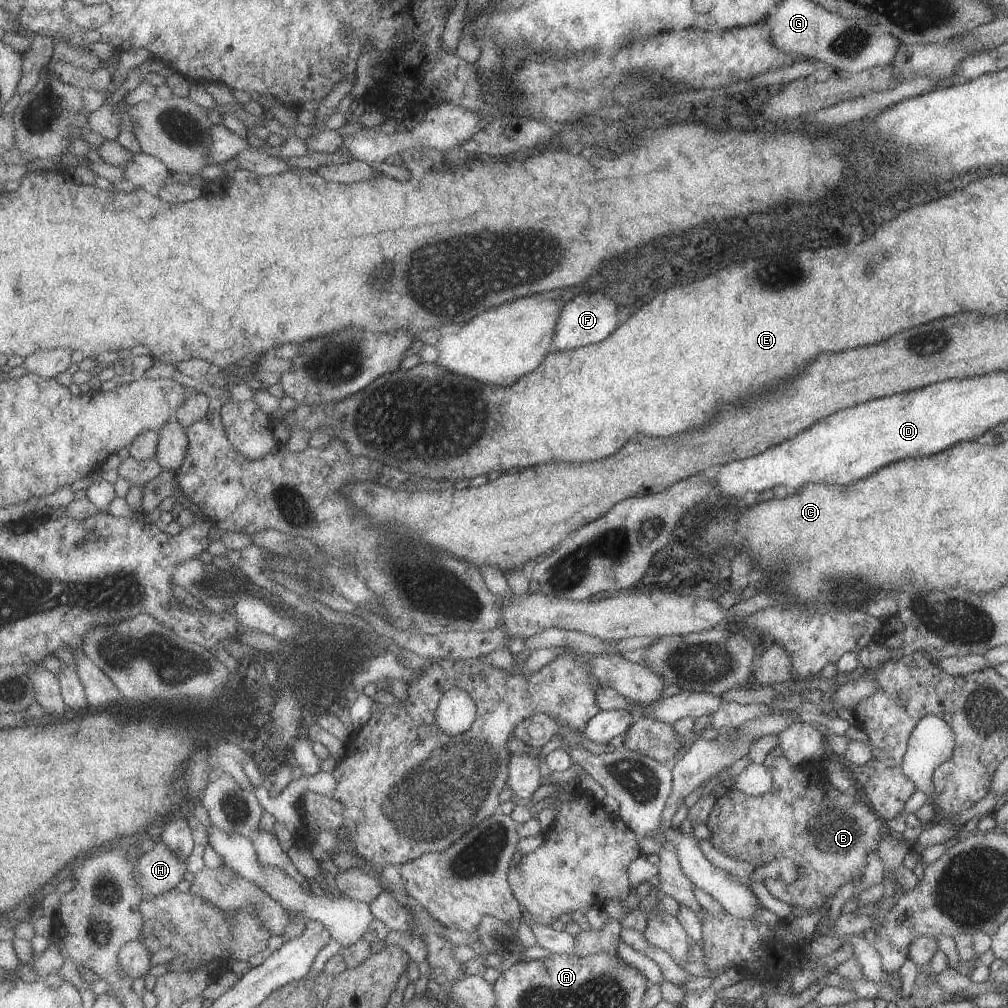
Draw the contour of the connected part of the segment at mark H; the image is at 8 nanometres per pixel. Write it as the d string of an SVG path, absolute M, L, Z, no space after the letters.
M164 841L149 845L137 864L137 882L145 897L159 896L177 890L188 872L181 860Z

